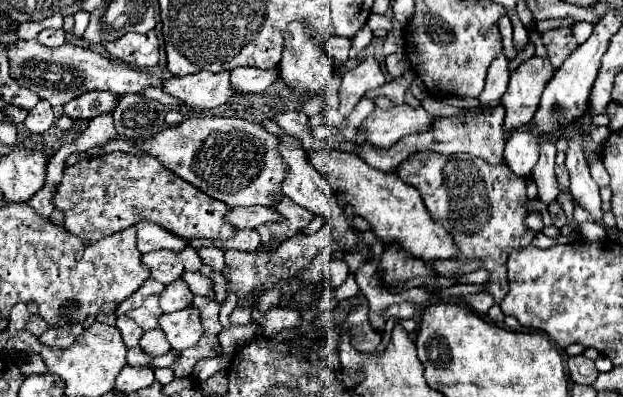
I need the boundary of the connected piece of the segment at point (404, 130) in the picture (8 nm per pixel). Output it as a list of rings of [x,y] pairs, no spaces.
[[[401,104],[387,110],[375,108],[373,114],[365,118],[363,126],[369,144],[389,148],[403,136],[431,130],[431,122],[435,122],[435,118],[423,106],[413,108],[409,104]]]

